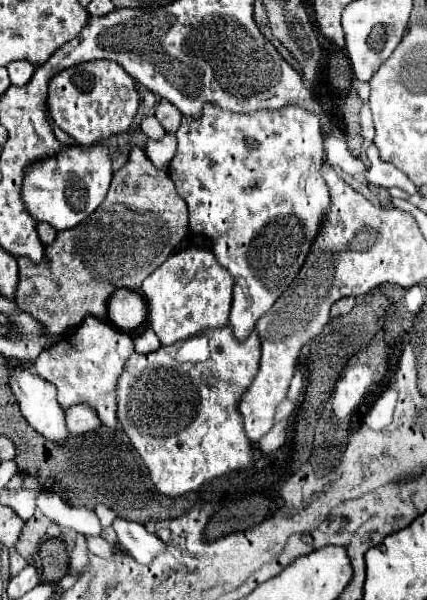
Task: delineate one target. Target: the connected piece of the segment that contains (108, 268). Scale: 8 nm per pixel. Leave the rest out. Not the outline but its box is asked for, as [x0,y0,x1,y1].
[17,146,187,334]

